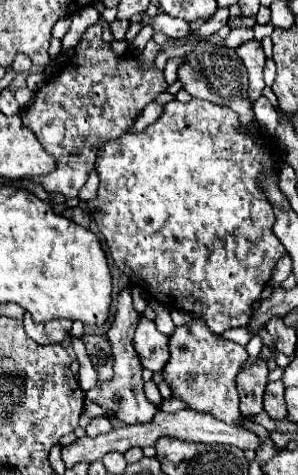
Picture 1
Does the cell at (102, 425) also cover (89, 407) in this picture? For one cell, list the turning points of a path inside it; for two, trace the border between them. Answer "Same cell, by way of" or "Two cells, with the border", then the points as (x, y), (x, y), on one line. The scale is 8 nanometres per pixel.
Two cells, with the border (85, 428), (94, 418), (102, 418), (102, 416), (109, 418)

